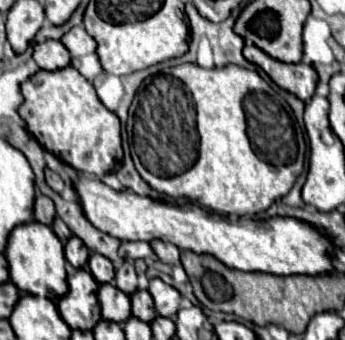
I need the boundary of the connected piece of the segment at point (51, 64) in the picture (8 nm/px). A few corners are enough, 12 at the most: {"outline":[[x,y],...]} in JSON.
{"outline":[[61,41],[35,45],[33,59],[45,71],[71,65]]}

